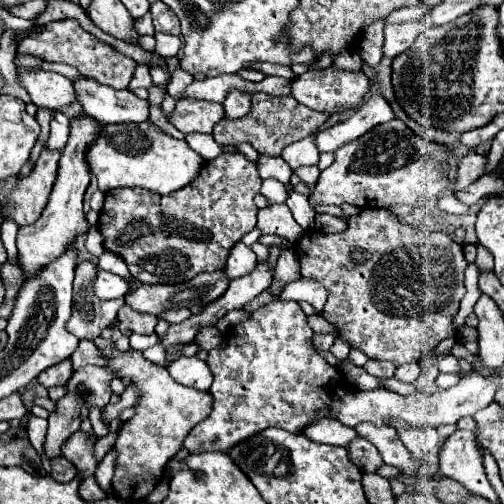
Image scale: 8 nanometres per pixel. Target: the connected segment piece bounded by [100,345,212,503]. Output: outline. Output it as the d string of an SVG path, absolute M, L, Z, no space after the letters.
M112 345L112 351L110 353L102 353L100 355L104 357L106 361L106 369L108 371L114 371L118 373L120 377L130 377L132 379L132 385L136 387L138 391L138 399L136 399L136 405L134 405L134 417L128 419L120 431L118 431L118 437L114 441L114 447L118 457L116 457L116 469L114 469L114 477L112 477L112 491L116 497L120 497L122 501L126 503L138 503L138 501L144 501L158 485L158 481L162 479L164 475L164 469L168 465L168 461L180 451L186 435L200 423L204 421L204 417L208 417L208 413L212 411L212 393L210 391L200 391L200 389L188 389L186 385L180 385L176 383L170 373L166 373L166 367L160 367L152 361L148 361L142 351L120 351L116 349L116 345Z

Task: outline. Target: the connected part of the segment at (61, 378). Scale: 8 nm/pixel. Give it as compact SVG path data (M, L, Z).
M62 361L60 365L54 365L52 369L46 369L44 373L40 373L38 381L48 389L54 385L66 385L68 379L72 377L72 361Z

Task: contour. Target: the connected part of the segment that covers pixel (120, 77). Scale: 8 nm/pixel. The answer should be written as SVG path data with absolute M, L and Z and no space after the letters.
M64 19L64 21L54 21L48 23L46 29L42 31L34 31L30 37L26 37L20 47L18 53L30 53L36 55L44 61L54 61L54 63L66 63L76 67L82 75L96 79L98 83L110 85L114 89L126 89L134 71L136 71L136 61L122 55L118 49L114 49L112 45L96 39L94 35L90 35L88 31L84 31L80 27L78 21L72 19Z

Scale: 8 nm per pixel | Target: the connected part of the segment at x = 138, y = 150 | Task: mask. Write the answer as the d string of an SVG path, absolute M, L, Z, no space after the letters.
M150 121L104 125L102 135L88 149L90 171L98 177L98 189L104 193L118 187L138 187L158 195L168 195L196 181L204 163L206 161L194 153L184 139L166 135Z

